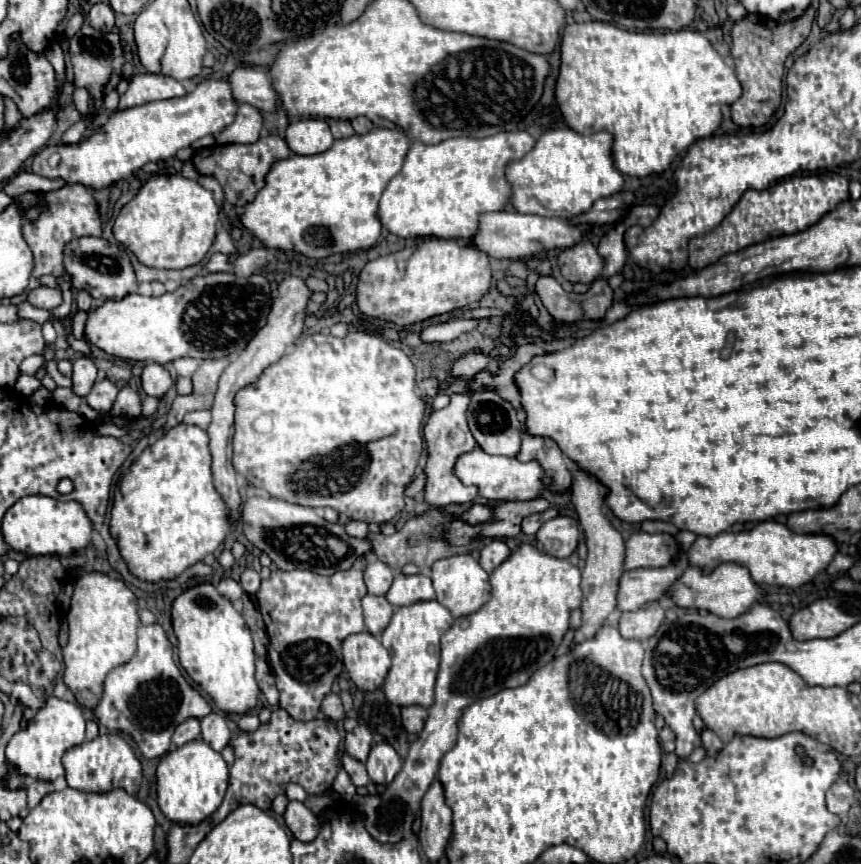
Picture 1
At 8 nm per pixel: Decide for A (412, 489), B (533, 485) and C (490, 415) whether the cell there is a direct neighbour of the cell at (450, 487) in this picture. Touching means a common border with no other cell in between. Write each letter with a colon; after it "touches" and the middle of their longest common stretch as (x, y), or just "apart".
A: touches (424, 483)
B: touches (458, 477)
C: touches (467, 421)

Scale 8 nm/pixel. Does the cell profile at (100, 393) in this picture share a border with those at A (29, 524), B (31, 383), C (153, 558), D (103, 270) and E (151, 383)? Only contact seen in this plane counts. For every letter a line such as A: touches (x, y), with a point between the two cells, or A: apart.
A: apart
B: apart
C: apart
D: apart
E: apart

